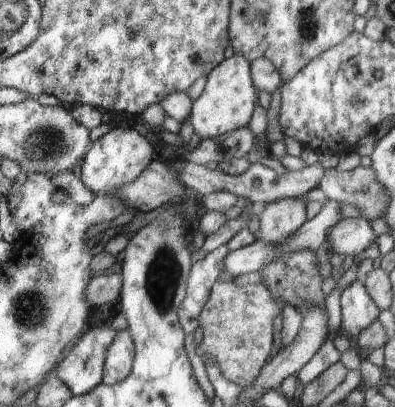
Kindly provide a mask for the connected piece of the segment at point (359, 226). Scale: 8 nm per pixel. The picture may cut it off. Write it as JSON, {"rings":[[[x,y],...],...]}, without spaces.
{"rings":[[[358,217],[343,219],[333,227],[328,241],[334,253],[355,257],[376,243],[377,237],[371,221]]]}

